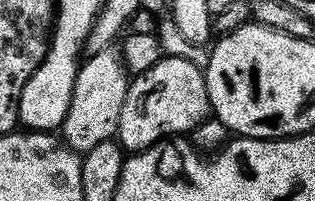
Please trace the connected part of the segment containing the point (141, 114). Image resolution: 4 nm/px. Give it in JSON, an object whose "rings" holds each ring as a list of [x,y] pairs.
{"rings":[[[169,55],[161,57],[156,64],[137,74],[129,82],[126,101],[122,101],[122,117],[118,117],[115,138],[125,152],[145,151],[162,139],[187,136],[209,115],[203,70],[190,60]]]}

